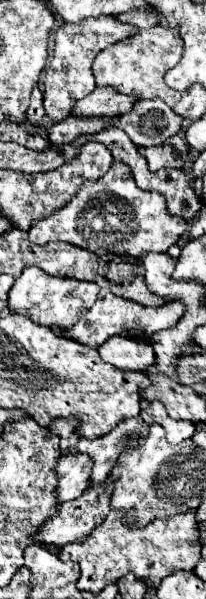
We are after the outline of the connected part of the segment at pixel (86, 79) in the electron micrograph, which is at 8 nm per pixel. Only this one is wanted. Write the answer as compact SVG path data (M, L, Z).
M114 16L88 18L82 24L64 24L56 32L54 54L50 58L50 64L48 64L48 70L44 76L44 108L46 108L48 118L66 120L72 114L74 102L88 96L88 92L94 90L94 76L90 72L90 66L92 66L92 60L96 58L96 54L136 32L138 32L136 26L128 26L120 20L116 20Z

